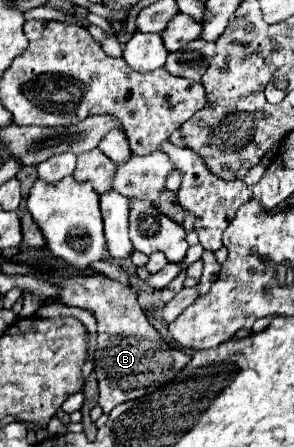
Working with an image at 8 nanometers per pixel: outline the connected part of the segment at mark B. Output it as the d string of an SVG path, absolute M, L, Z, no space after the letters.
M102 274L92 276L72 276L72 278L50 278L60 286L58 298L66 306L80 306L90 310L98 322L98 348L94 354L94 372L98 376L100 398L98 406L108 414L114 406L146 396L152 388L170 382L178 370L190 360L182 350L166 344L154 326L144 316L138 306L136 294L138 288L122 286L114 280L108 280Z

